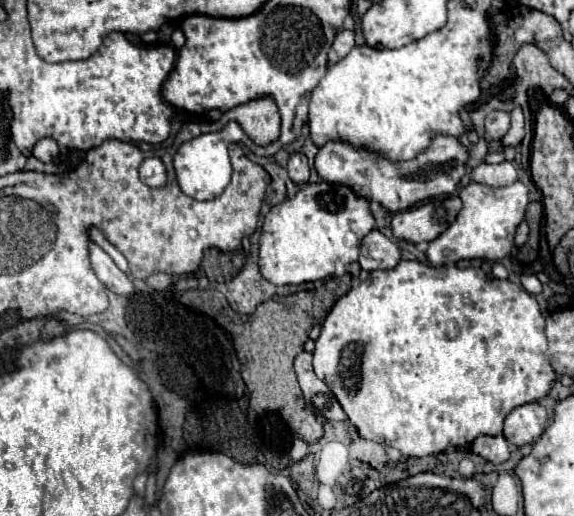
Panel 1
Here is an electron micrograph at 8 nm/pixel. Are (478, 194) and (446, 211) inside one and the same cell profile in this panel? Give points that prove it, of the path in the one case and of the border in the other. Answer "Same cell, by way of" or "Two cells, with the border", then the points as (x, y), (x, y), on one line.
Two cells, with the border (425, 245), (439, 237), (456, 220), (458, 213), (460, 213), (463, 207), (458, 193)

